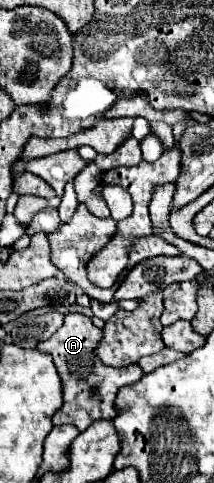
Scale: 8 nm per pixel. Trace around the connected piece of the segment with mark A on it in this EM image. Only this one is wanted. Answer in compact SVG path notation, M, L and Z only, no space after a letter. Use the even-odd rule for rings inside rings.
M69 313L65 315L63 325L51 335L51 339L37 345L39 351L45 351L53 357L53 363L57 367L57 373L63 385L63 405L53 415L53 425L69 423L69 425L75 425L79 431L85 431L95 421L113 419L117 415L113 407L117 391L123 385L135 383L143 377L143 371L139 365L129 365L119 369L103 365L95 353L99 339L101 339L101 329L97 329L89 317L85 317L83 313ZM93 389L97 389L97 395L93 393Z

